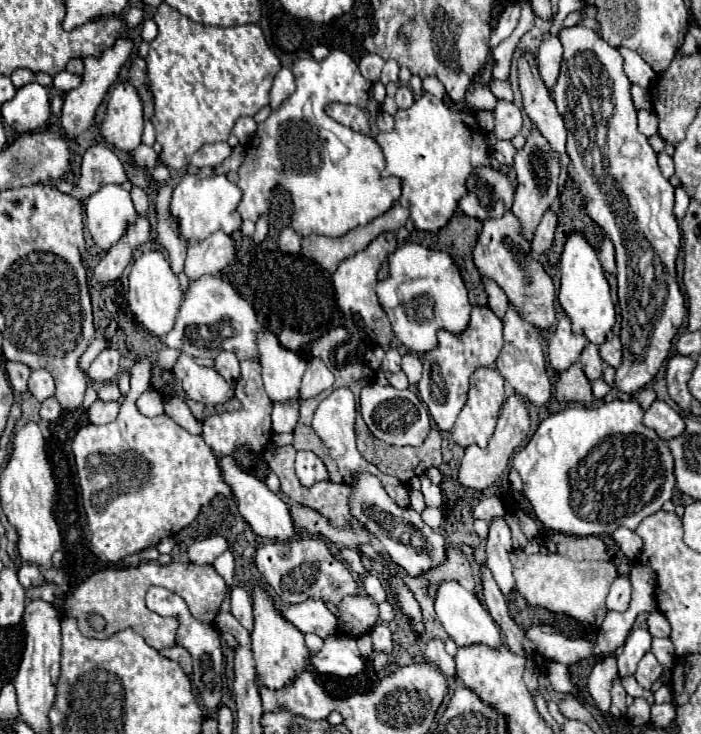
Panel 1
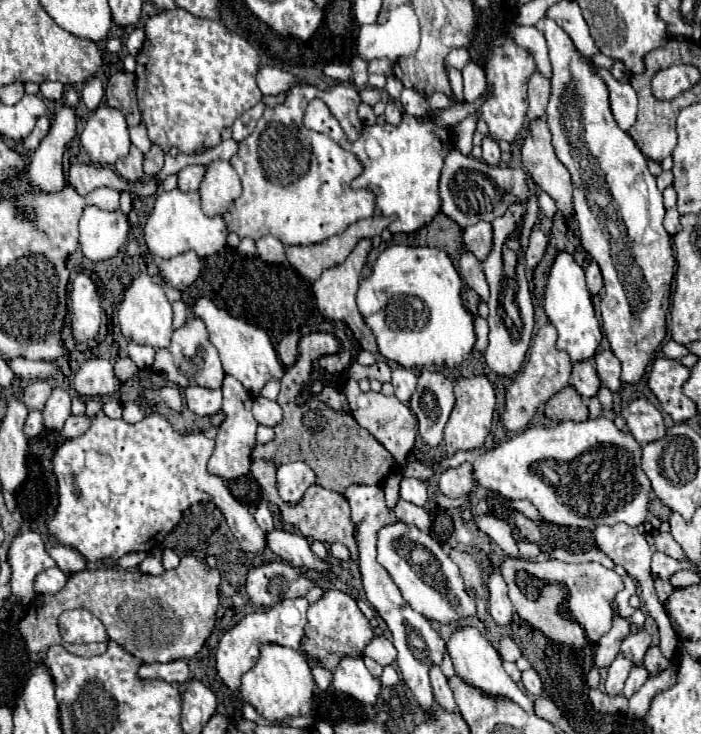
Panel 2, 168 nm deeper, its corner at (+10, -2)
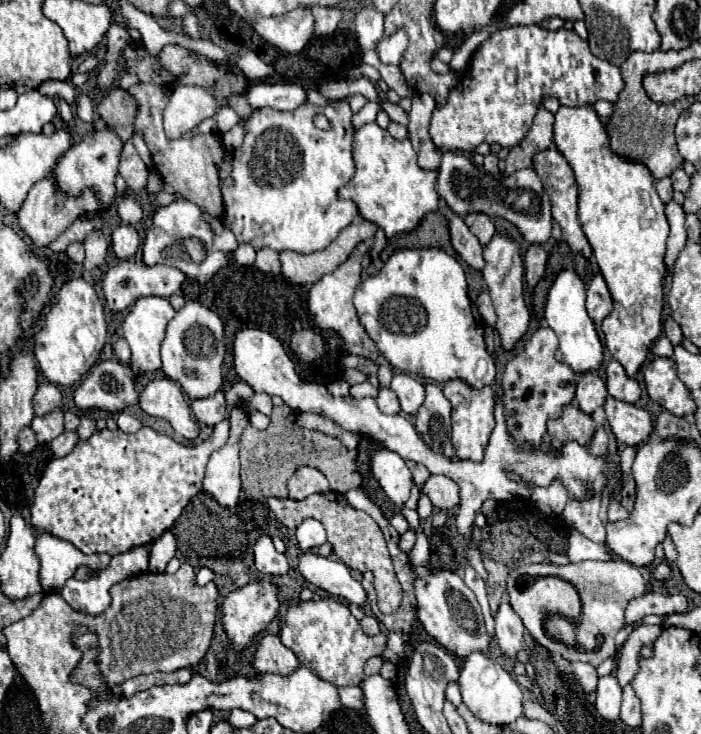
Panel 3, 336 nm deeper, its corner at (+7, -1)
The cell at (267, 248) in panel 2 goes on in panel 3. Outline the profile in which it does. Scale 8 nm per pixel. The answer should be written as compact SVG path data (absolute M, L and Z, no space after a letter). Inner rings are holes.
M264 247L256 253L256 261L254 261L254 267L262 273L272 273L272 275L278 275L280 273L280 261L278 261L278 253Z

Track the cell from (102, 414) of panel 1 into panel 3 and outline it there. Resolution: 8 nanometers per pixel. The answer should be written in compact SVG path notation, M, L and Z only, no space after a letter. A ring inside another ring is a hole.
M66 431L66 433L62 433L60 437L56 437L56 439L50 443L50 451L52 451L54 457L60 459L60 457L66 457L66 455L74 449L76 443L78 443L78 435Z

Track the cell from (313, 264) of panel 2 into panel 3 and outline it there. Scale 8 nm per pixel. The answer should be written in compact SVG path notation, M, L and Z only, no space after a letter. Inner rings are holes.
M360 221L342 229L340 235L322 251L310 255L300 255L296 251L282 251L280 253L282 275L288 277L292 283L312 285L322 275L332 273L338 265L342 265L352 253L352 249L358 243L374 237L374 233L376 233L376 225L368 221Z

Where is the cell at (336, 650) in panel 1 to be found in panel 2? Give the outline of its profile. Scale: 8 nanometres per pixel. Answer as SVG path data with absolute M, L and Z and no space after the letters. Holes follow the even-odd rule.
M343 656L333 670L333 688L353 696L361 704L381 704L381 682L375 680L361 656Z

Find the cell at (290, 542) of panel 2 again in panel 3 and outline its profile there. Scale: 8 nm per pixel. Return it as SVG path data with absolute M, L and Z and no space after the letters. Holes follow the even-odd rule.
M316 553L300 555L300 573L316 587L328 591L332 597L340 597L348 603L364 607L368 603L368 593L360 581L352 579L350 569L336 559L320 557Z

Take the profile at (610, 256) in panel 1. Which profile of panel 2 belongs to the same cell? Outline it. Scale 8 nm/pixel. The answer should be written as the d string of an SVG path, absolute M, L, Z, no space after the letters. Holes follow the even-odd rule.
M591 262L587 266L587 286L589 286L591 294L599 294L603 290L603 276L601 276L597 262Z

